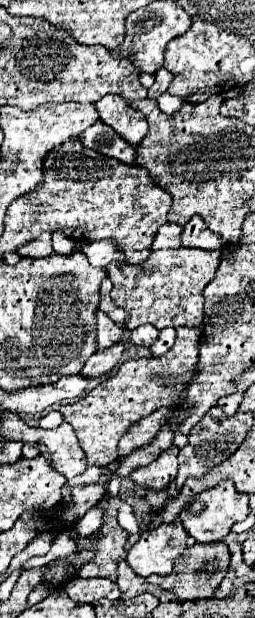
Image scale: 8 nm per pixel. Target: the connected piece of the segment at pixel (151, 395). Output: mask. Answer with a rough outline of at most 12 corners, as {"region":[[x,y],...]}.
{"region":[[197,327],[165,355],[129,359],[59,407],[87,465],[117,459],[129,425],[179,397],[197,371]]}

